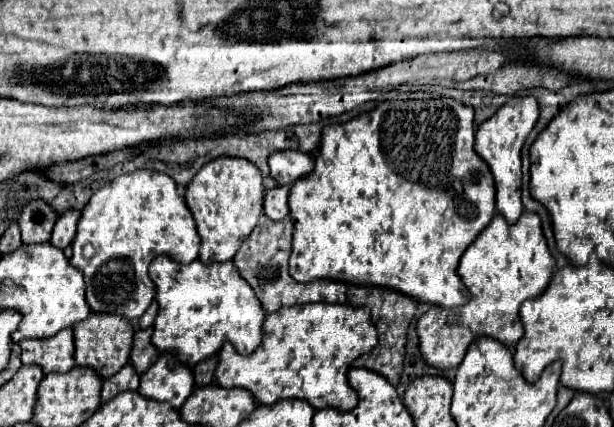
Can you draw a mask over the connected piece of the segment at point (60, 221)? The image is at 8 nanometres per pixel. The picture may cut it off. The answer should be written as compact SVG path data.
M69 210L65 214L61 214L55 222L55 228L53 228L53 234L51 234L51 244L65 250L71 242L73 242L73 236L75 236L75 230L77 230L77 220L79 220L81 212L79 210Z

